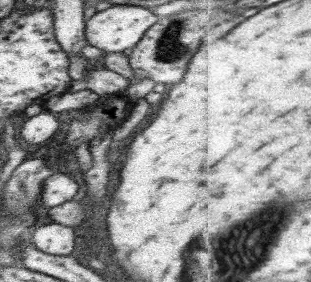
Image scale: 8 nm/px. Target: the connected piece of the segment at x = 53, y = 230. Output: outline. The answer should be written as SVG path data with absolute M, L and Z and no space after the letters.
M55 223L32 228L28 234L28 239L39 251L59 257L68 256L73 251L73 245L75 245L73 229Z

